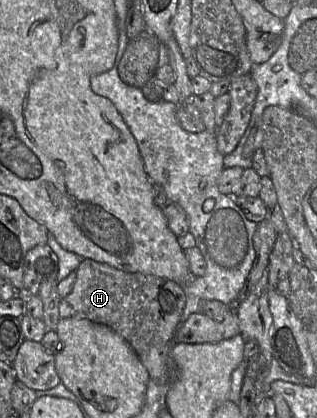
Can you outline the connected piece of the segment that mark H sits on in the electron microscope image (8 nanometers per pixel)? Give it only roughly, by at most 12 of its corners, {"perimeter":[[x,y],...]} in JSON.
{"perimeter":[[82,259],[60,318],[89,319],[167,384],[184,285]]}

